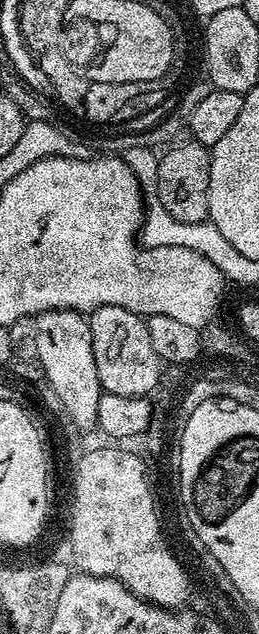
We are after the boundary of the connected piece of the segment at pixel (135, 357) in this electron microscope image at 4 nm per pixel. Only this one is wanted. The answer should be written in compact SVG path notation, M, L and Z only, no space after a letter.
M100 306L89 313L92 330L92 352L96 358L96 374L100 374L100 386L108 394L149 397L159 387L164 376L164 362L153 357L148 338L146 320L124 306Z

